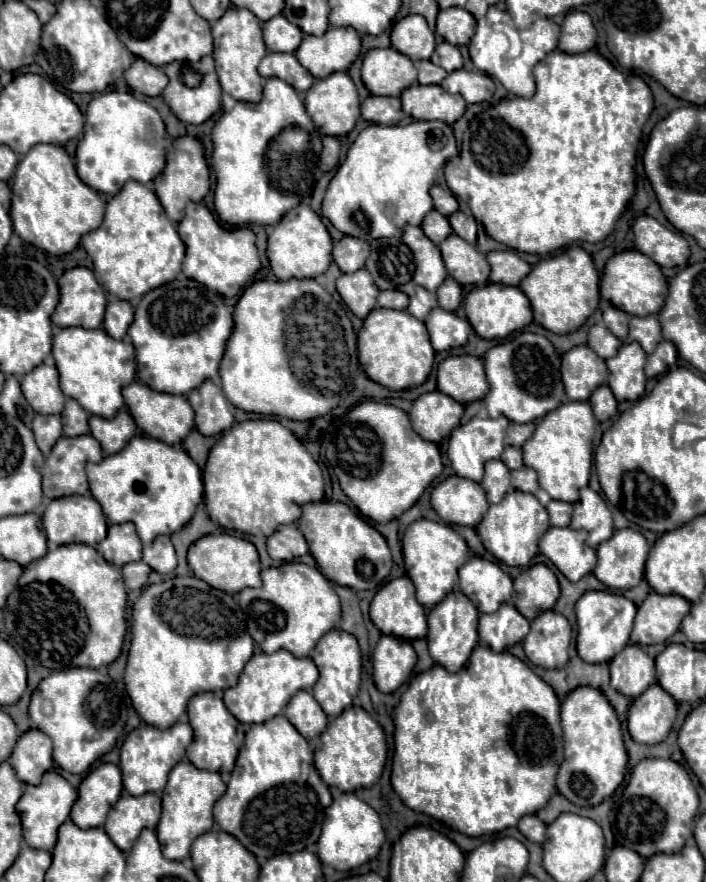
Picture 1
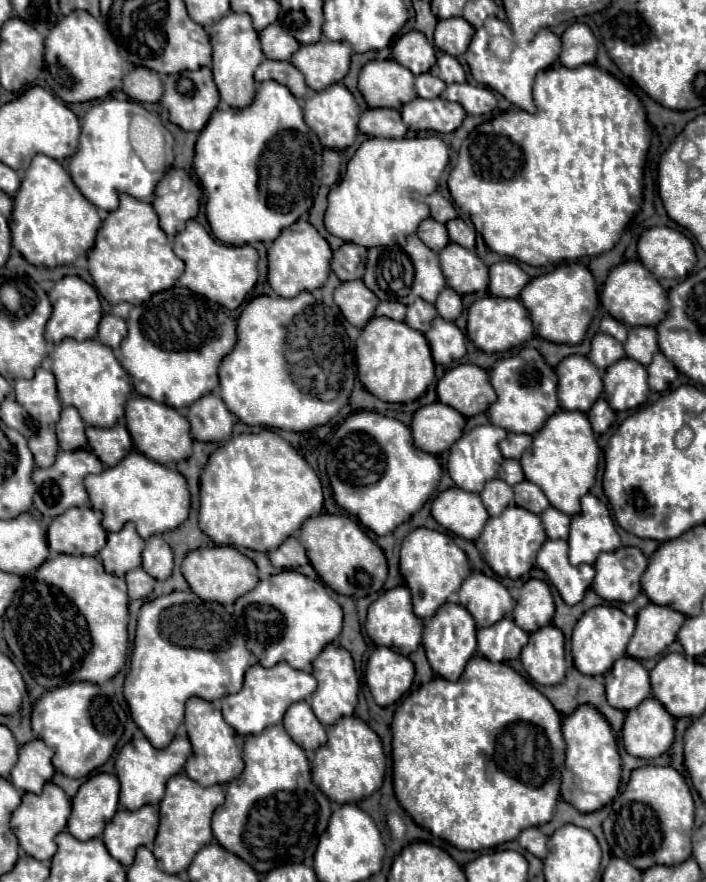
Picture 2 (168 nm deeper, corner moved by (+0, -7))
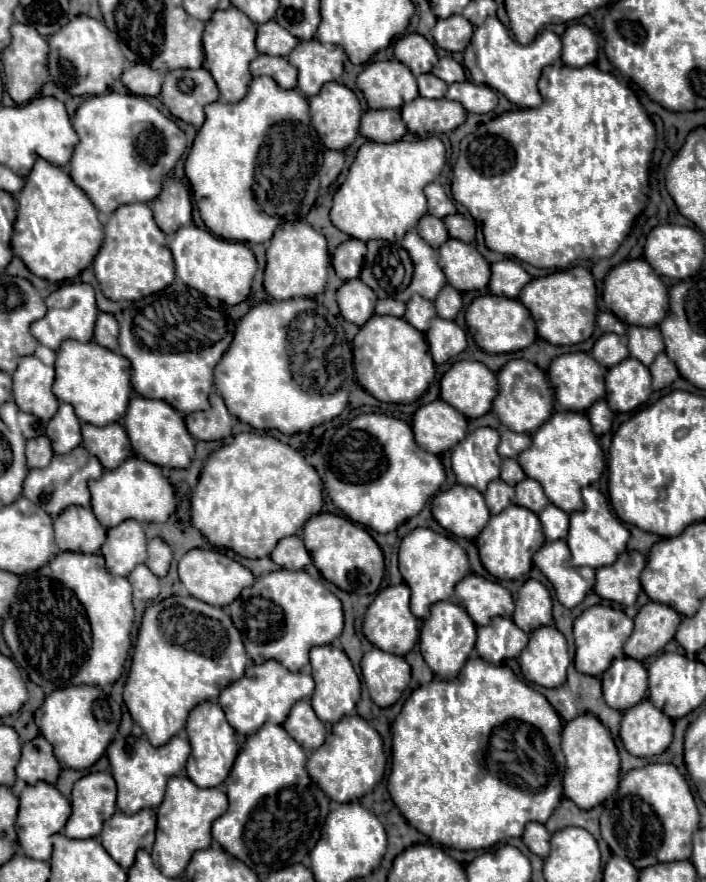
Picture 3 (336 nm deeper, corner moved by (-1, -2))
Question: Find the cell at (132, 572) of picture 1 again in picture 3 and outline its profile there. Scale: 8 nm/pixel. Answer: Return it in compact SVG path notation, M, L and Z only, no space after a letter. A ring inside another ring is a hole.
M137 566L129 576L127 580L131 582L133 586L133 596L139 598L139 600L153 600L159 596L159 578L145 566Z

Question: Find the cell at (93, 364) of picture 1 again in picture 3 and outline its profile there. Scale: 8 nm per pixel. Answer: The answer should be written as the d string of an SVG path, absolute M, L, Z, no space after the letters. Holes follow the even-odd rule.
M65 340L57 352L55 360L55 384L53 394L59 402L69 402L75 408L77 418L81 422L93 424L93 426L107 426L109 422L119 422L125 416L129 396L131 396L131 366L125 356L119 352L111 352L97 342L77 342L77 340Z

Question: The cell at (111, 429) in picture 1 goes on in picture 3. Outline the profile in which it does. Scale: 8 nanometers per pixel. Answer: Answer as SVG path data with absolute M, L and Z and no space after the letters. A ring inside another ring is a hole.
M93 424L81 426L83 446L89 454L97 456L105 470L115 470L125 458L131 456L129 438L119 424L107 424L103 428Z

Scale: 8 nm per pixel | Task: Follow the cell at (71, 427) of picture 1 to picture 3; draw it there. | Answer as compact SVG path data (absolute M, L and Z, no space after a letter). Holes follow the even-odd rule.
M59 406L57 414L47 424L47 438L51 440L55 454L67 454L81 444L81 422L75 416L73 406Z

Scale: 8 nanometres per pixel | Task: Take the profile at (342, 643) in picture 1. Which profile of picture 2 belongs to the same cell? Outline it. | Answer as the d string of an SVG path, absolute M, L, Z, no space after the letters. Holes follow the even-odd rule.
M330 643L328 647L324 647L324 651L314 659L314 677L318 681L318 689L310 699L312 711L316 713L316 717L320 719L322 725L334 725L338 719L342 719L344 715L352 715L354 707L358 705L358 675L354 669L354 659L350 655L350 651L346 651L340 645Z

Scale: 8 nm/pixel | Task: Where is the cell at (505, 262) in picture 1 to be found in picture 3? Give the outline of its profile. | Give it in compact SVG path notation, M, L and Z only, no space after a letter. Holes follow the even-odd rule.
M501 260L491 264L489 292L505 298L517 298L521 288L531 280L531 276L515 260Z

